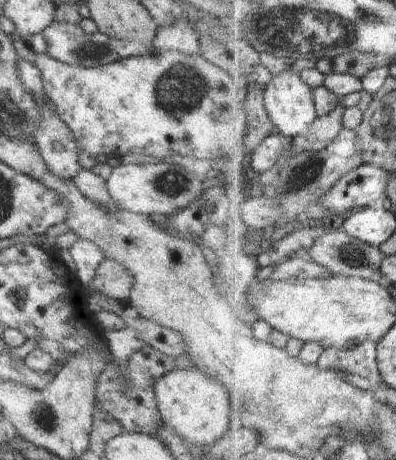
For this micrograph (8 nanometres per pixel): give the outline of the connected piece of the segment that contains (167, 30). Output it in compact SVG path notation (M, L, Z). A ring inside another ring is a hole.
M178 19L174 23L166 23L159 27L152 45L156 49L176 49L192 55L200 52L198 39L198 35L191 25Z

